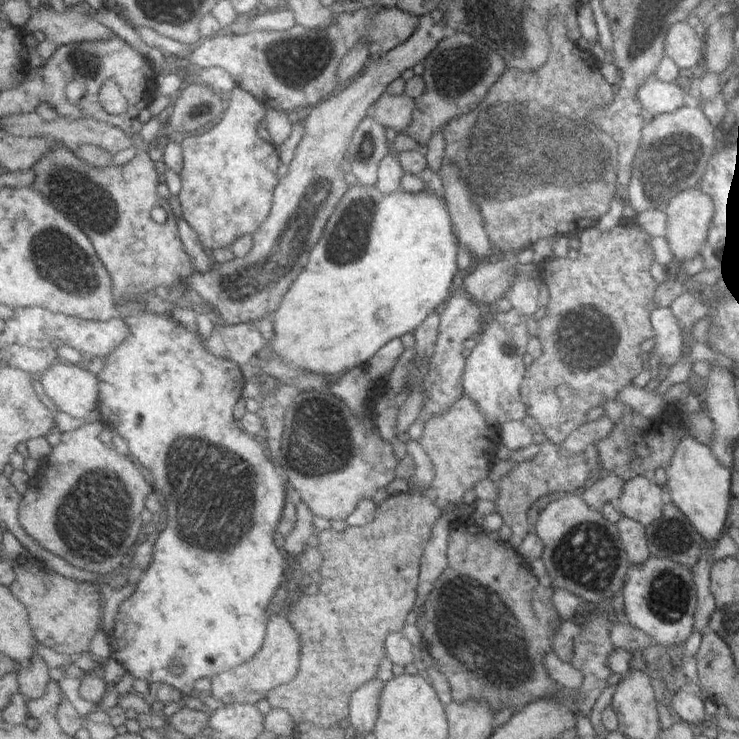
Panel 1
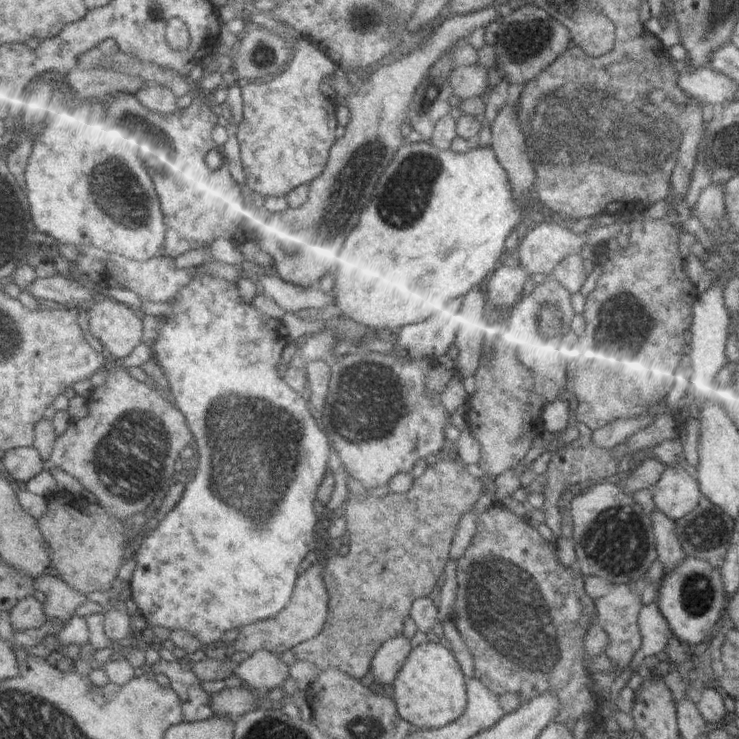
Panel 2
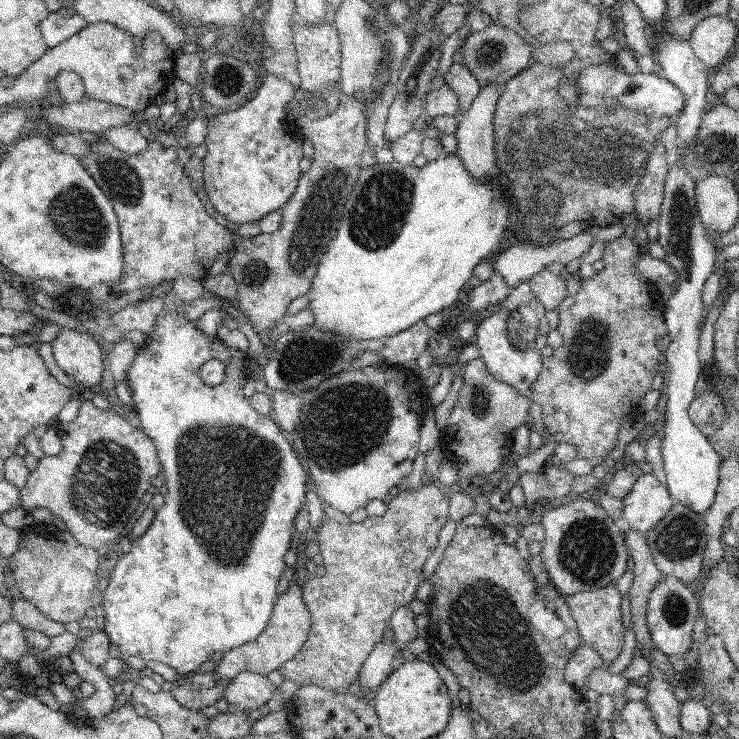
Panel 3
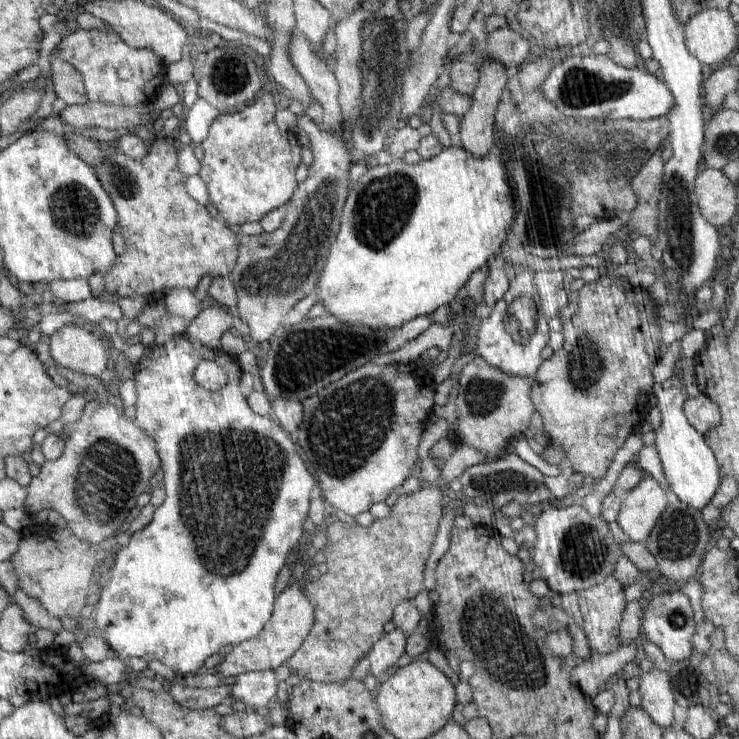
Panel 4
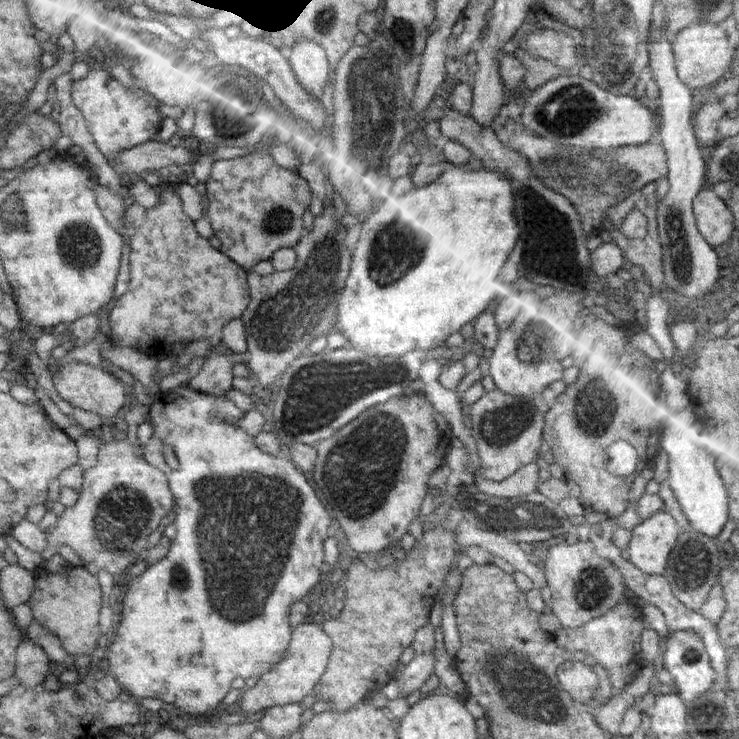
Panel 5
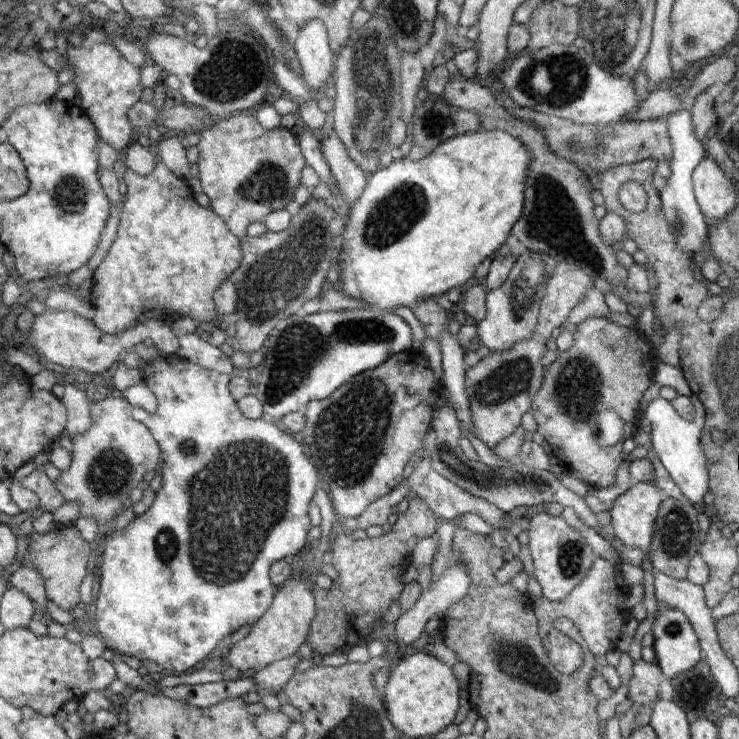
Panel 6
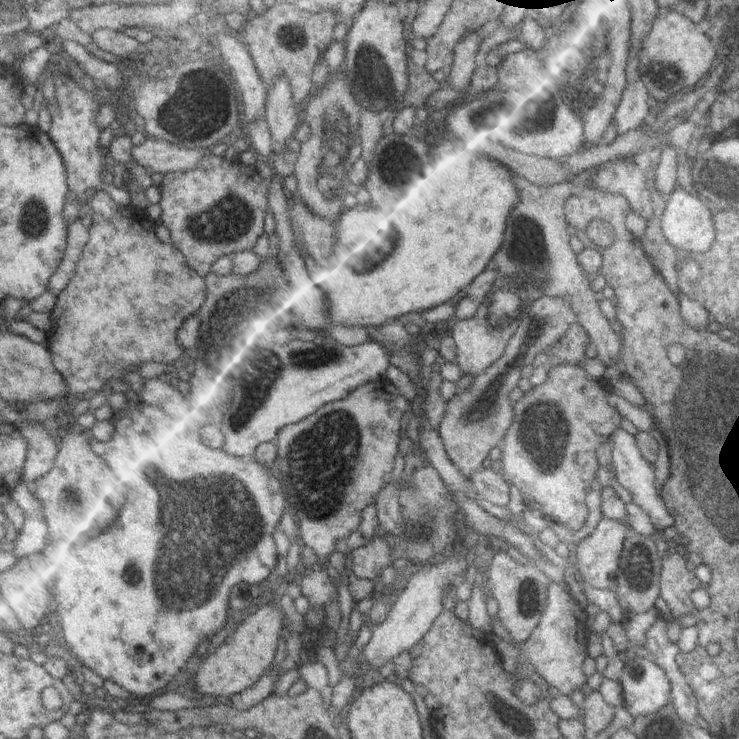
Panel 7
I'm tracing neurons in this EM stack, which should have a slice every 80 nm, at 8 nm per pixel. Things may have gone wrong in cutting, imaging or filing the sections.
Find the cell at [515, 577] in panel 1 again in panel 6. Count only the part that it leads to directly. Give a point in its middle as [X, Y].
[518, 692]

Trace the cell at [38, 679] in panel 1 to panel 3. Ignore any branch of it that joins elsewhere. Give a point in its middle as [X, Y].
[26, 614]

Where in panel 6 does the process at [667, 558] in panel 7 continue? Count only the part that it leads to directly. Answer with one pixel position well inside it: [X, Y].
[721, 555]

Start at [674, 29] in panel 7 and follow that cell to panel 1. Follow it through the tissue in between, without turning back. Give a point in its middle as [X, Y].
[683, 45]

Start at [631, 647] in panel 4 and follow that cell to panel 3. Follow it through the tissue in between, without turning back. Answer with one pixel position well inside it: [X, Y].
[584, 661]

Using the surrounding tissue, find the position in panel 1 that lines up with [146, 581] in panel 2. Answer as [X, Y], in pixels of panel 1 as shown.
[120, 638]

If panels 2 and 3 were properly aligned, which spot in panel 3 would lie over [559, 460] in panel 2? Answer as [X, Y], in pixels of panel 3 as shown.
[531, 474]

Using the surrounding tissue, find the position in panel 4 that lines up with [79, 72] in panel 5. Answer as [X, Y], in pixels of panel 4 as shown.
[73, 30]

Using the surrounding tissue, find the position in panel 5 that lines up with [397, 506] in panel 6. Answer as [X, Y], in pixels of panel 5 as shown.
[411, 542]

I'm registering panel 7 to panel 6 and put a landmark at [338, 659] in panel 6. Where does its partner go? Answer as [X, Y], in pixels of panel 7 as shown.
[300, 689]

